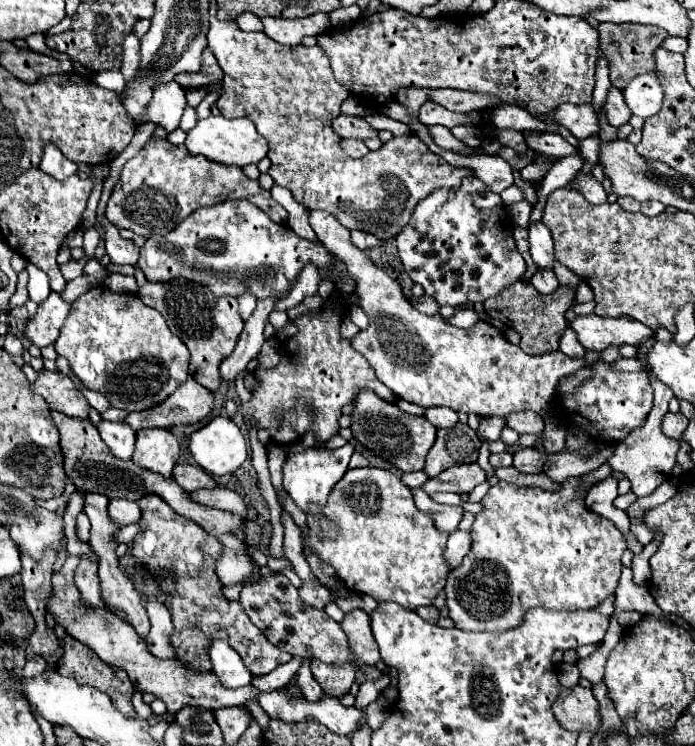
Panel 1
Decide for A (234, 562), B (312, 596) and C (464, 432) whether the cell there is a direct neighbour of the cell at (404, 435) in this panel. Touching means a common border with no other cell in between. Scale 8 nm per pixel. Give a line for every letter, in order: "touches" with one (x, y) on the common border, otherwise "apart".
A: apart
B: apart
C: touches (430, 449)

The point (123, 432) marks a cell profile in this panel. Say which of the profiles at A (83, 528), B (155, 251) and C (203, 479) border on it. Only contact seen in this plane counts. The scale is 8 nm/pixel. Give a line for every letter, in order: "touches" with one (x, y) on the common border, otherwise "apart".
A: apart
B: apart
C: apart

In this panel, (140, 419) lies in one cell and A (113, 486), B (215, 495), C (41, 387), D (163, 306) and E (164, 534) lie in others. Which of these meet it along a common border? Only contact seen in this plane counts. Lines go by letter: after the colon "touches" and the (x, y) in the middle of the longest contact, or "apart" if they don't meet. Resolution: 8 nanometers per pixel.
A: apart
B: apart
C: apart
D: touches (198, 381)
E: apart

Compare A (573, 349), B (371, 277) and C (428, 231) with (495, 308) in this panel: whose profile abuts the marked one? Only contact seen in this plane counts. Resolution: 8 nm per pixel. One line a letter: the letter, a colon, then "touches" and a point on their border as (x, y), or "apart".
A: touches (559, 338)
B: touches (535, 354)
C: touches (502, 290)

